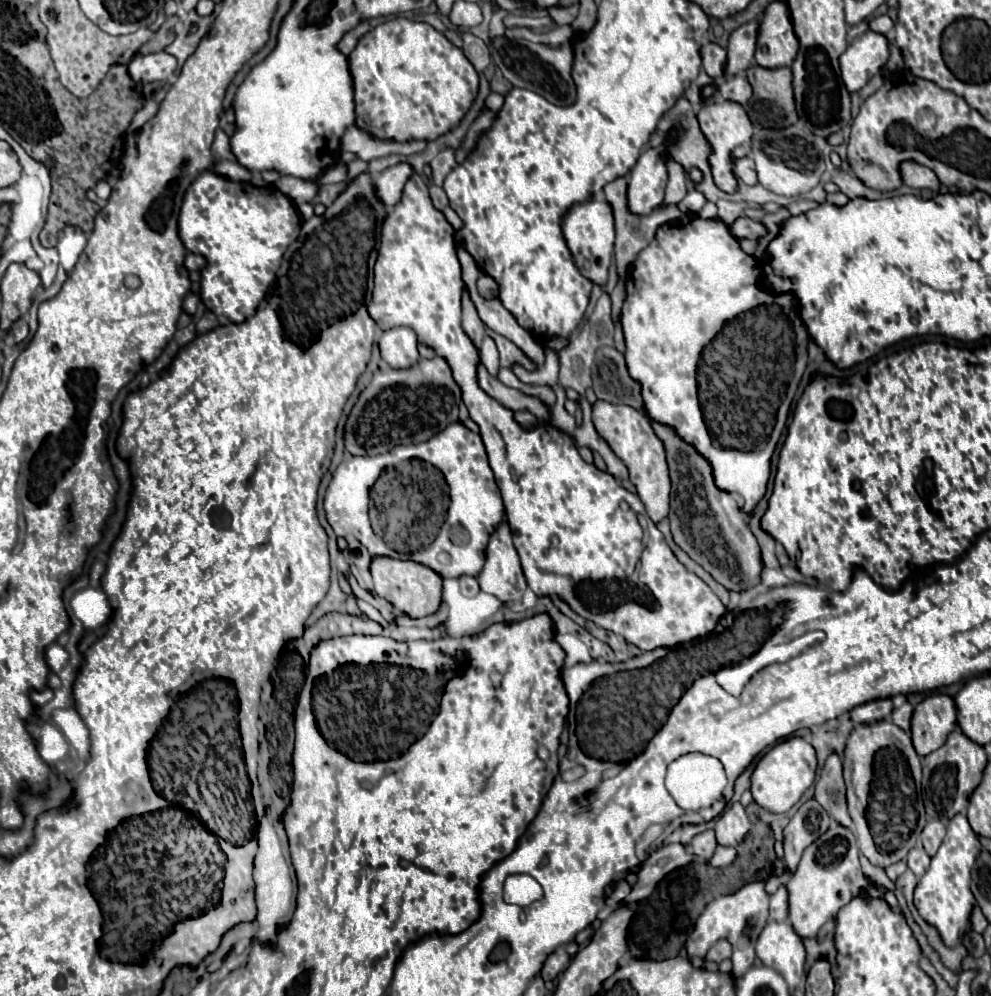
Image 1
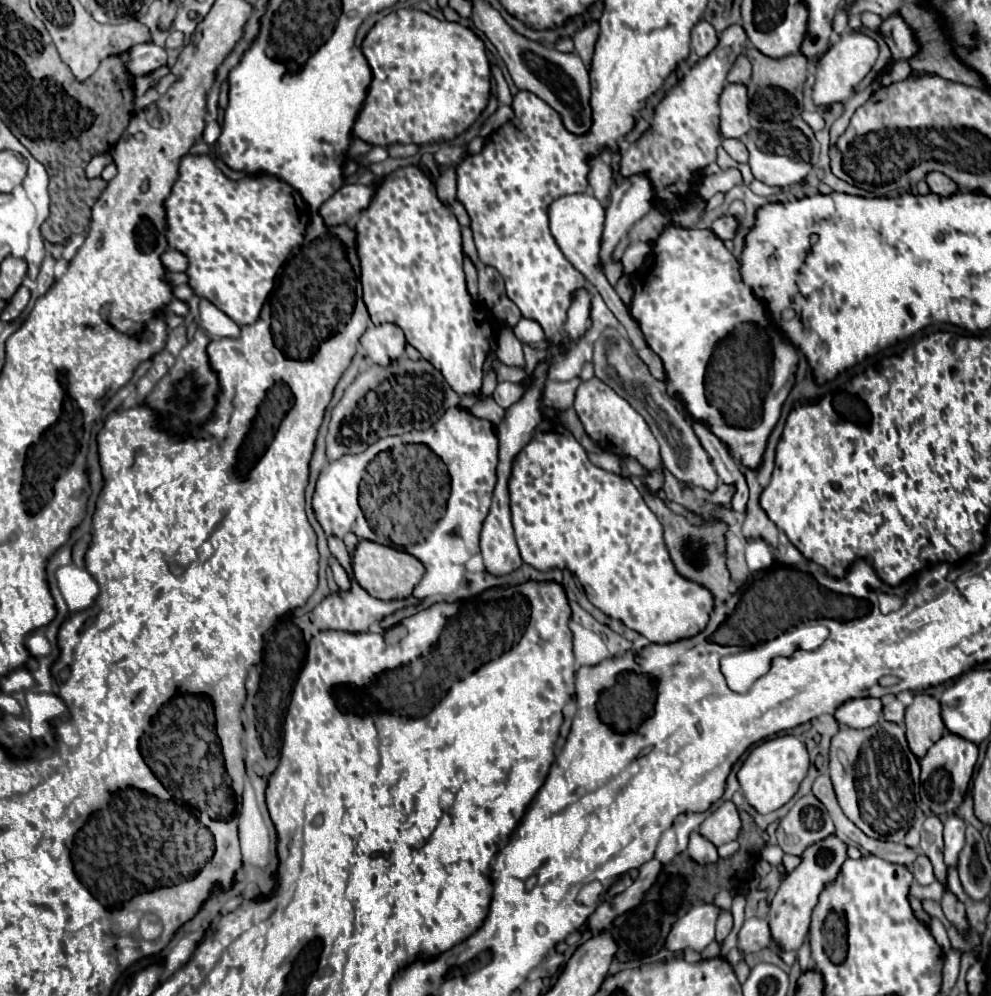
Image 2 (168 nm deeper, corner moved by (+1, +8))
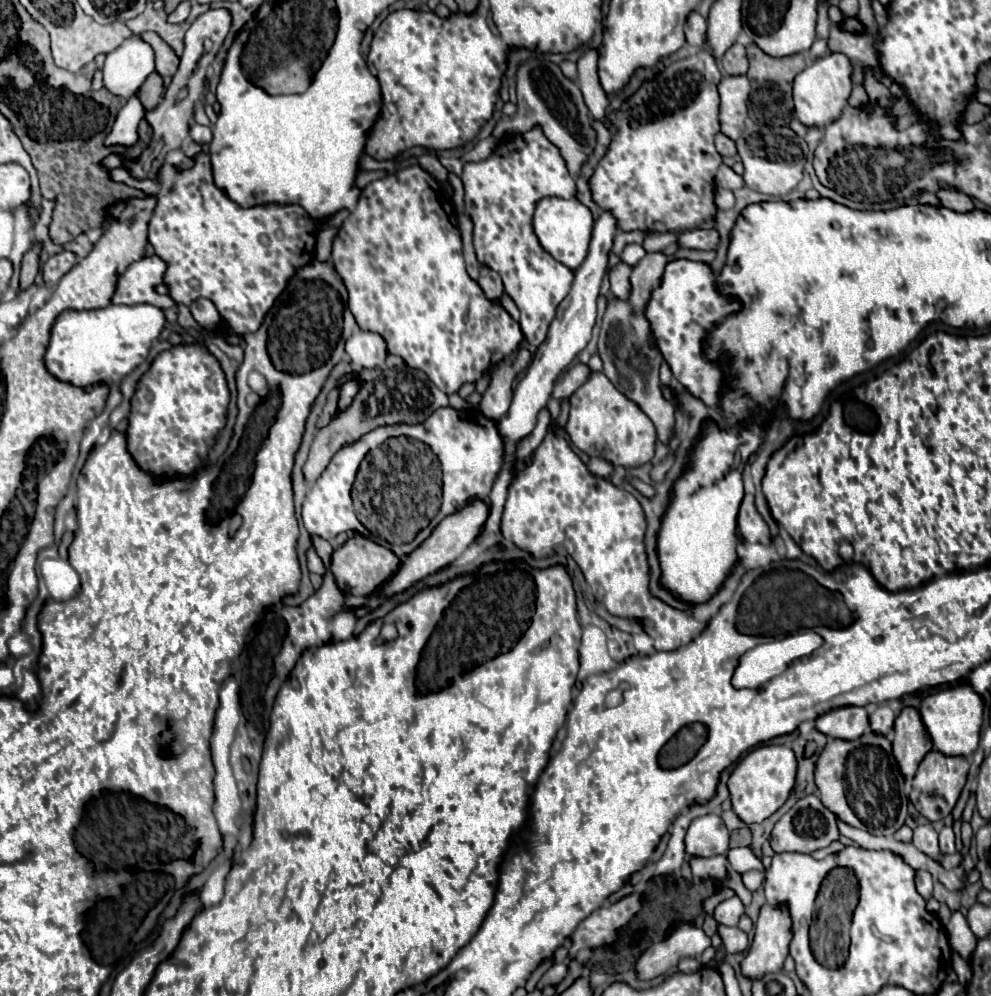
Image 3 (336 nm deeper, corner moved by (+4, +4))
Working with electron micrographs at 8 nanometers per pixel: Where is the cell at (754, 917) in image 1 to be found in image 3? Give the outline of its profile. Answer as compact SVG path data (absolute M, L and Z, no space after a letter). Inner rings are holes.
M692 924L676 926L668 940L652 944L636 962L638 980L652 980L656 976L666 974L672 966L678 964L680 958L690 956L698 958L710 946L710 938Z

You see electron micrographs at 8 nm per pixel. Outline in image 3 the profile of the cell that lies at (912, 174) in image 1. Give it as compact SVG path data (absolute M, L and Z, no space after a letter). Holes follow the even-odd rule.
M940 190L938 198L940 198L944 208L950 208L954 212L970 212L970 210L974 210L972 200L968 196L964 196L962 192L956 192L956 190Z

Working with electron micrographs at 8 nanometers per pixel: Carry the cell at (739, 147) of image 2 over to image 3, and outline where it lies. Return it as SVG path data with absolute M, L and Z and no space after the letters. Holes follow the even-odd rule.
M722 132L716 134L716 150L722 154L722 156L734 156L736 154L736 144L724 136Z

